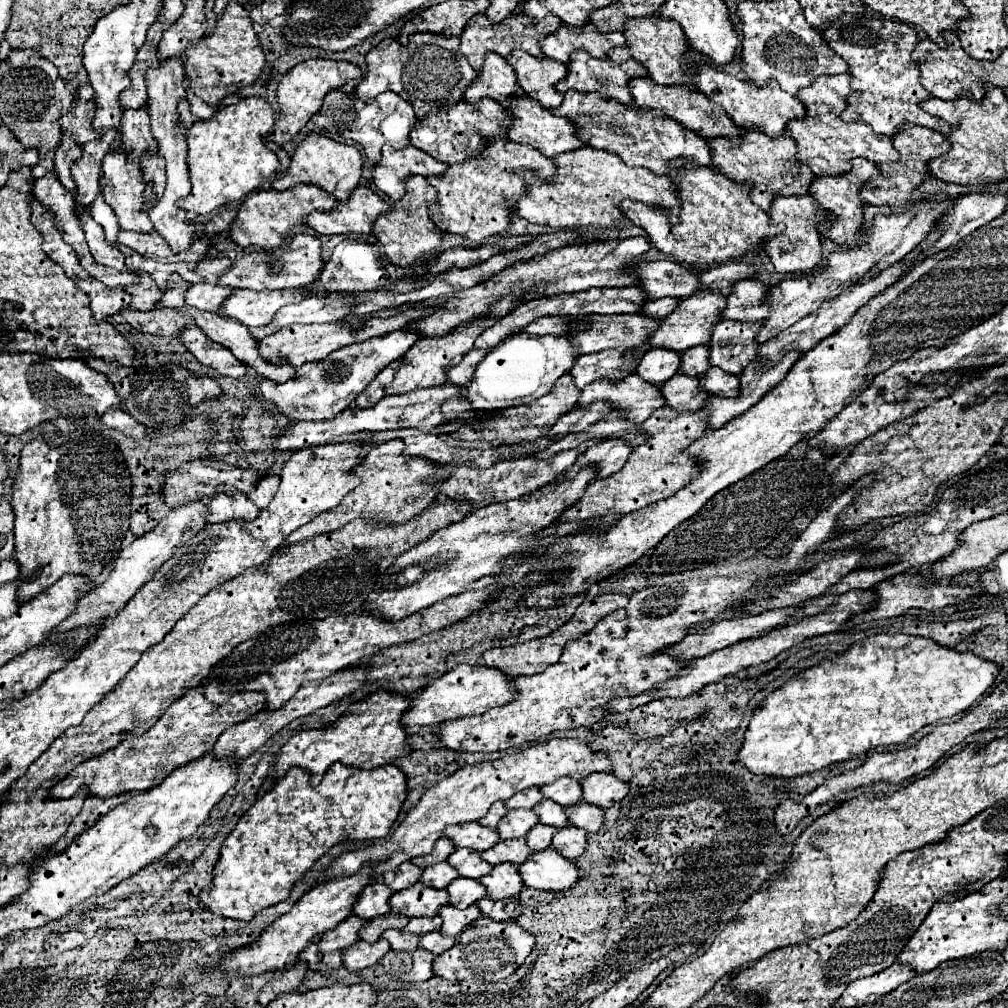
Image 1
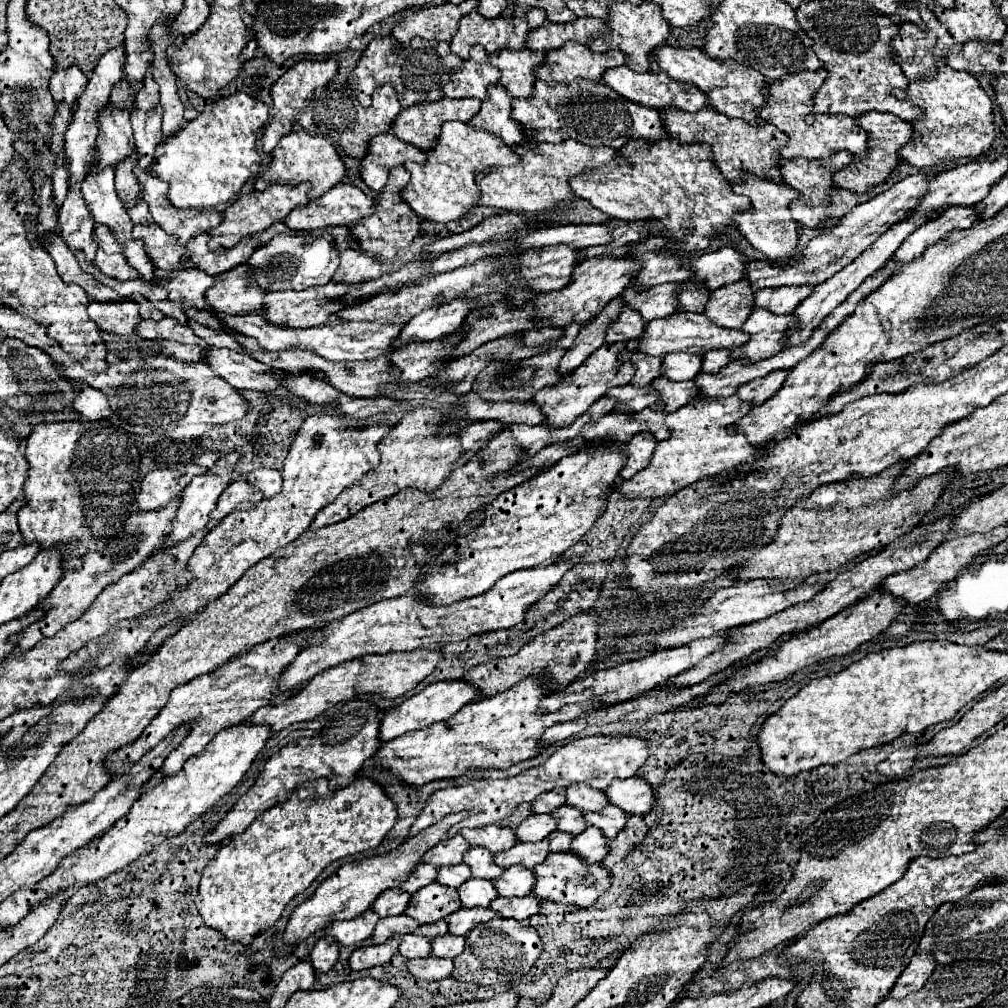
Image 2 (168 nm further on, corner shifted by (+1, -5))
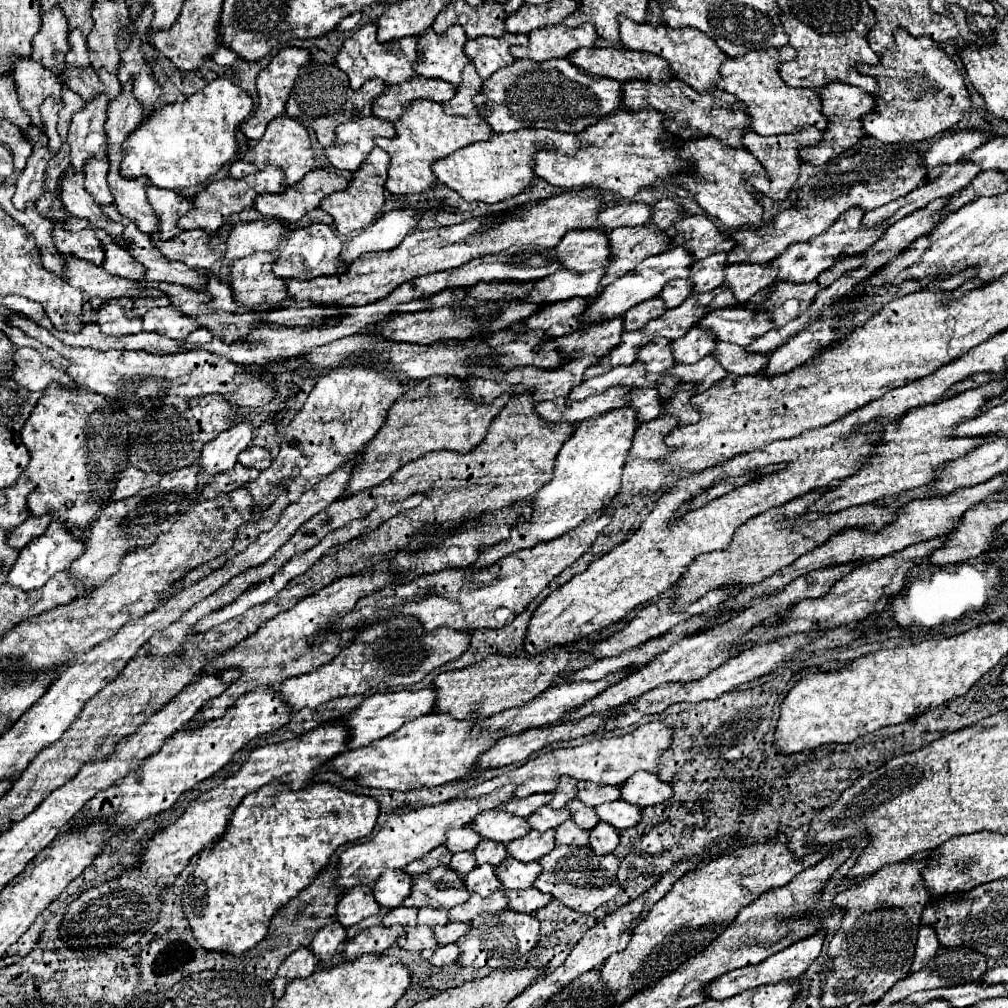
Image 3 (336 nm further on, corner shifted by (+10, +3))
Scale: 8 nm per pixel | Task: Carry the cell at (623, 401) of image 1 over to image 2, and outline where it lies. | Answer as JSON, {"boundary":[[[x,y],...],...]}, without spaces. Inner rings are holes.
{"boundary":[[[658,377],[648,387],[658,393],[660,403],[664,405],[664,411],[666,413],[672,413],[678,407],[690,403],[692,397],[696,395],[696,387],[694,387],[692,381],[686,381],[686,383],[670,383],[668,379]]]}

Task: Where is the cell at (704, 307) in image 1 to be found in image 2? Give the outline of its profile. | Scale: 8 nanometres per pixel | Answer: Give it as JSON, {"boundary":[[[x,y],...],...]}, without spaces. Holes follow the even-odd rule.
{"boundary":[[[740,279],[710,293],[704,315],[724,329],[740,329],[750,315],[750,299],[754,297],[750,283]]]}

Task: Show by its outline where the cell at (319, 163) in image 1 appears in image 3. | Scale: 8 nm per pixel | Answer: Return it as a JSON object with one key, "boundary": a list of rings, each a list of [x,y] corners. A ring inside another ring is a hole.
{"boundary":[[[287,115],[275,117],[275,119],[267,125],[263,137],[261,137],[259,141],[253,141],[253,143],[251,143],[251,147],[247,149],[247,153],[243,155],[243,159],[231,163],[229,175],[235,177],[235,179],[241,179],[241,177],[249,175],[251,171],[265,169],[267,165],[279,167],[279,169],[283,171],[283,175],[285,175],[285,183],[287,183],[287,185],[295,185],[297,181],[303,179],[303,175],[305,175],[307,171],[315,169],[315,157],[313,157],[311,139],[309,139],[307,129],[305,129],[299,121],[295,121],[295,119],[287,117]]]}

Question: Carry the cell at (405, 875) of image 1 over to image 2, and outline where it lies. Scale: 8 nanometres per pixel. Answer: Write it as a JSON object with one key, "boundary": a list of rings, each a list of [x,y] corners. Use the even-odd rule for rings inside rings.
{"boundary":[[[420,863],[420,865],[410,873],[410,877],[400,883],[400,889],[406,891],[406,893],[416,893],[418,889],[422,889],[422,887],[434,883],[436,875],[438,875],[438,869],[436,869],[436,867],[430,867],[430,865]]]}

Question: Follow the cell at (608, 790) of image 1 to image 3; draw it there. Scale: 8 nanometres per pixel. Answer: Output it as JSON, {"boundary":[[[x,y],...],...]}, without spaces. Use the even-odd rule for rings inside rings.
{"boundary":[[[639,771],[637,775],[633,775],[633,779],[629,779],[629,783],[625,783],[625,787],[621,787],[621,799],[639,807],[659,805],[671,795],[671,785],[649,771]]]}

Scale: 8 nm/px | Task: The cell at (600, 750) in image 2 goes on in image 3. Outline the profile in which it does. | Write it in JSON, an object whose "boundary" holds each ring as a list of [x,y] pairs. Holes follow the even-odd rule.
{"boundary":[[[651,721],[651,723],[645,723],[645,725],[637,727],[635,731],[621,735],[621,737],[609,737],[609,739],[603,737],[603,739],[595,739],[591,743],[583,743],[579,747],[555,749],[551,753],[545,753],[537,759],[527,761],[525,765],[521,765],[517,769],[505,771],[503,775],[491,779],[491,781],[483,781],[477,787],[465,789],[465,797],[489,793],[489,791],[495,791],[497,787],[507,785],[507,783],[517,785],[517,799],[521,799],[525,795],[535,795],[535,793],[551,793],[553,787],[557,785],[559,777],[563,777],[563,775],[601,783],[601,785],[621,787],[633,773],[637,773],[641,769],[643,771],[657,771],[659,757],[663,751],[667,751],[671,747],[671,741],[673,741],[673,727],[665,725],[661,721]]]}

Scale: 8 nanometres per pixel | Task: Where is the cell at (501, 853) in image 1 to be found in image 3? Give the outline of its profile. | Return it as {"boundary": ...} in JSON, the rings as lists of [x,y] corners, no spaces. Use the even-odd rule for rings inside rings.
{"boundary":[[[549,829],[545,833],[531,831],[529,835],[515,839],[507,845],[507,851],[513,859],[519,861],[537,861],[543,855],[547,855],[555,847],[555,829]]]}

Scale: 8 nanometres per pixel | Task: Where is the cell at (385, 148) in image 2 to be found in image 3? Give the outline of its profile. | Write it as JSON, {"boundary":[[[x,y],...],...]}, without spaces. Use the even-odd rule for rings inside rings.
{"boundary":[[[375,115],[341,123],[335,129],[333,147],[325,147],[327,161],[339,171],[357,171],[373,149],[375,137],[393,137],[393,123],[377,119]]]}

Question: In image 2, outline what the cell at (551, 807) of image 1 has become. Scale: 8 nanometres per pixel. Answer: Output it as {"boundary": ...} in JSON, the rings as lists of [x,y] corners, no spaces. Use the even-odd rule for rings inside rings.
{"boundary":[[[562,805],[562,807],[554,809],[550,815],[556,819],[558,829],[564,831],[564,833],[570,833],[570,835],[578,835],[588,827],[586,821],[582,819],[582,813],[574,807],[568,807],[568,805]]]}

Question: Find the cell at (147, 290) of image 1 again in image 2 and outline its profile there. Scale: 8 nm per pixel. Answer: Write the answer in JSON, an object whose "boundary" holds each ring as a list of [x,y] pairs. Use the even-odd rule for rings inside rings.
{"boundary":[[[138,294],[135,298],[140,305],[139,314],[142,319],[160,320],[162,313],[160,313],[160,310],[156,309],[150,301],[142,297],[140,298]]]}

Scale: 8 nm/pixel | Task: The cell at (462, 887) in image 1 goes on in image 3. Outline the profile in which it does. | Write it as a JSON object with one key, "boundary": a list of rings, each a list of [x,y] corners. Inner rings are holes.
{"boundary":[[[485,863],[475,867],[467,877],[465,877],[465,887],[471,893],[477,895],[491,895],[493,891],[497,891],[501,887],[497,875],[495,875],[495,867]]]}

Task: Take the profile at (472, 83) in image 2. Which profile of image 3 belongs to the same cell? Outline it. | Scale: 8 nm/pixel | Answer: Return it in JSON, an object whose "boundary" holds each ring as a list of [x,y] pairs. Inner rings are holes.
{"boundary":[[[453,25],[445,33],[427,29],[417,39],[417,51],[421,55],[419,61],[413,63],[417,75],[443,79],[457,87],[457,83],[461,83],[461,71],[465,63],[469,63],[469,57],[463,53],[467,41],[463,27]]]}

